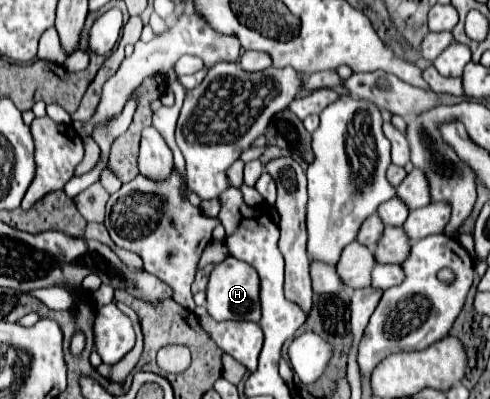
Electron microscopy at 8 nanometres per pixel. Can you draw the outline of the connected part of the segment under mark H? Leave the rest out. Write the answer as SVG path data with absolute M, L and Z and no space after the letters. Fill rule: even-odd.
M234 257L224 259L214 267L214 271L208 277L206 287L206 309L208 315L216 321L258 321L260 319L260 297L258 297L258 273L248 265Z

